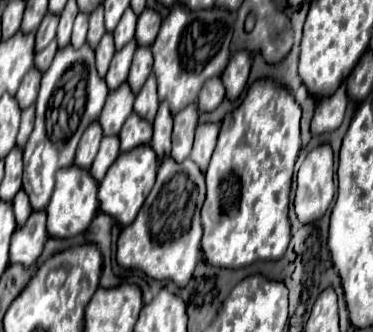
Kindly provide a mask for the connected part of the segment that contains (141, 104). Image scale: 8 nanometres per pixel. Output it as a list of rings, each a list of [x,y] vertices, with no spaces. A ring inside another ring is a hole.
[[[151,75],[143,89],[139,91],[139,95],[135,97],[135,113],[147,121],[153,123],[155,113],[159,107],[159,99],[157,99],[157,83],[155,83],[155,75]]]

